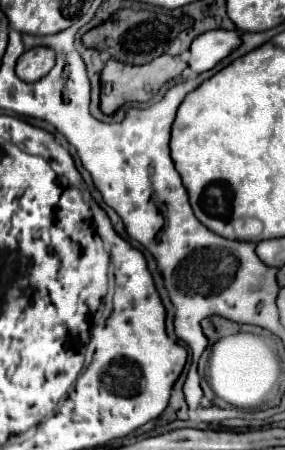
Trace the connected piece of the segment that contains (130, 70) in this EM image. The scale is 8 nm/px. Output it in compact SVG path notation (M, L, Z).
M164 53L156 59L152 59L150 63L144 63L144 65L128 65L128 63L122 63L122 61L108 59L104 69L102 69L102 75L100 75L100 81L102 81L100 109L106 115L112 115L120 105L124 105L128 101L148 101L148 99L152 99L152 95L156 91L160 91L160 87L166 81L178 77L184 67L186 67L186 63L182 65L182 57L174 57L174 55L168 55L168 53Z

